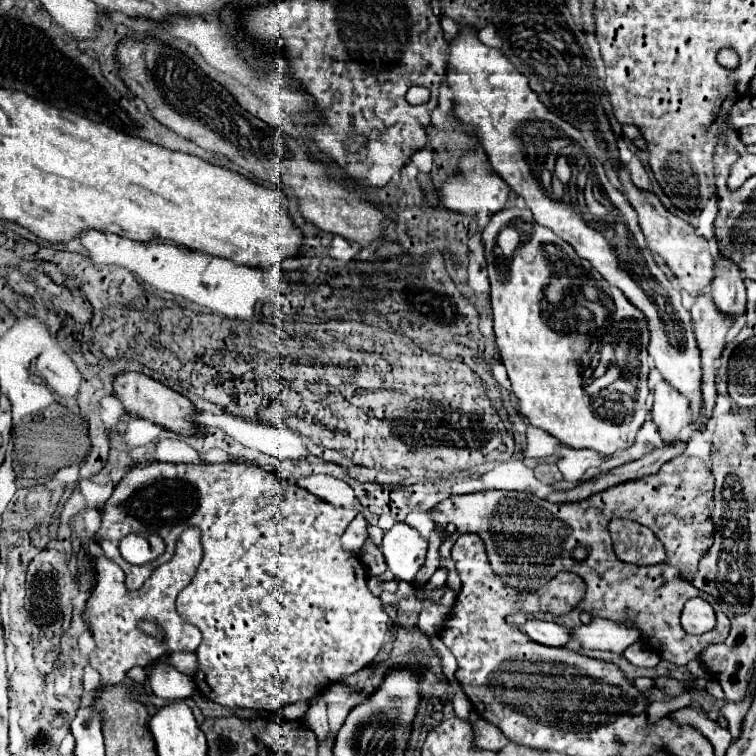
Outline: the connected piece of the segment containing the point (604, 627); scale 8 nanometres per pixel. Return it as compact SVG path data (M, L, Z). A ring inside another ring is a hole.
M592 619L590 625L580 625L572 629L572 639L582 649L602 649L622 655L624 649L636 643L640 633L628 623L614 623L608 619Z

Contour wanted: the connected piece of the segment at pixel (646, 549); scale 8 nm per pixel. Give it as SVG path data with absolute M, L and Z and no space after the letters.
M612 519L610 535L614 543L614 551L618 559L634 565L654 565L666 559L664 545L656 539L656 535L630 519Z

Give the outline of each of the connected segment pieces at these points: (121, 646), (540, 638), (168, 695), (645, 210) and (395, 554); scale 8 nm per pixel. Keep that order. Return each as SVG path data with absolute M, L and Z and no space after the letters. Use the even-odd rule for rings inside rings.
M196 527L186 529L178 541L174 557L152 573L152 577L138 589L128 591L124 585L122 569L110 559L94 557L90 561L94 571L94 585L90 589L90 597L86 601L86 623L96 641L96 649L90 655L90 665L102 675L104 683L120 683L126 677L126 671L132 667L146 667L154 663L158 657L174 651L196 651L202 641L198 627L190 625L176 613L176 597L178 593L192 581L198 565L202 561L202 545L200 531ZM140 621L152 621L160 627L164 637L148 635L140 629Z
M528 621L524 625L524 633L536 643L552 645L552 647L566 647L572 641L570 629L564 629L556 623L548 623L548 621Z
M158 663L148 677L152 693L162 699L186 699L196 693L194 679L170 665Z
M616 159L616 163L612 165L612 171L616 173L624 195L628 197L628 201L632 203L632 207L638 213L638 225L648 241L648 247L652 253L660 255L664 259L664 263L670 267L670 271L676 275L676 279L680 281L680 287L686 289L690 295L698 295L706 289L706 285L712 281L714 277L714 259L710 253L710 243L706 237L696 235L696 229L680 219L678 215L670 213L670 209L666 209L662 205L662 201L658 199L656 193L652 191L642 191L638 189L632 181L630 175L626 171L626 167L620 163L620 159Z
M396 523L392 529L384 531L382 553L388 569L398 581L414 583L418 569L424 563L428 543L426 539L406 523Z

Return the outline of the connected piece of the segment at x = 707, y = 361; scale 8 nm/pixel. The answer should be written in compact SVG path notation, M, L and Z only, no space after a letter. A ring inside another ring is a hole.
M708 291L694 299L692 319L694 319L694 333L702 353L704 369L710 369L714 367L714 359L720 357L726 343L726 333L736 323L736 319L732 319L732 315L724 315L722 311L716 311L712 303L712 295Z

